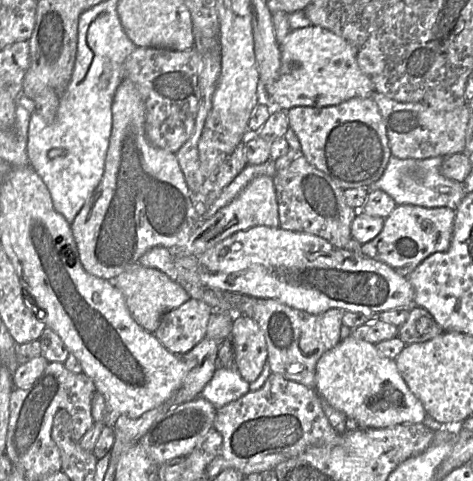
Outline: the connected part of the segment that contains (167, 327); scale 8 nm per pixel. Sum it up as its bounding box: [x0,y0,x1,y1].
[154,297,214,354]

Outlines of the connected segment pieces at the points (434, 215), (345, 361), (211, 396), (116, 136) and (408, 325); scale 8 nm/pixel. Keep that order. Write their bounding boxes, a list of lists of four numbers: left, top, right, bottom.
[[361,205,455,275],[314,333,427,428],[200,366,249,409],[70,78,200,280],[398,306,443,345]]

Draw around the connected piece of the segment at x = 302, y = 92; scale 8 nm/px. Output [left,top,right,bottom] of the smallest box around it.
[266,25,375,112]

